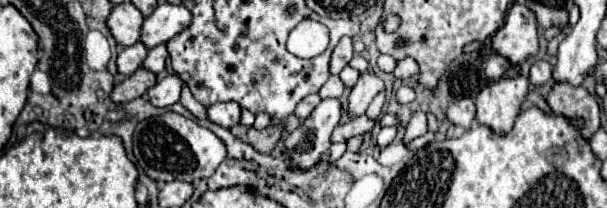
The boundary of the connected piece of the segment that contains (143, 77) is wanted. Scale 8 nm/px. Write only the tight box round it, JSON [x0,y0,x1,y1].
[109,67,157,103]

